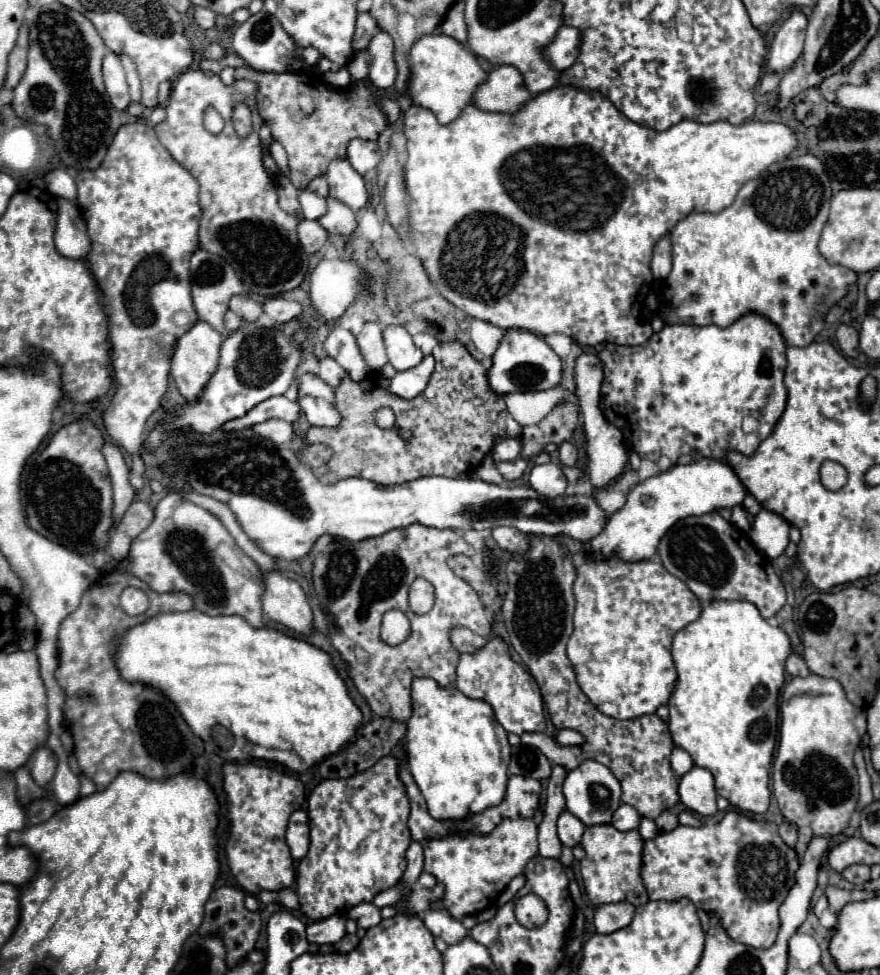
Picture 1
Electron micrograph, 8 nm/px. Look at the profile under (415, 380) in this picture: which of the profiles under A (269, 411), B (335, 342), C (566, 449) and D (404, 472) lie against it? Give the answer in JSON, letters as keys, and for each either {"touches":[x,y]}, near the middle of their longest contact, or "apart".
{"A":"apart","B":"apart","C":"apart","D":{"touches":[420,392]}}

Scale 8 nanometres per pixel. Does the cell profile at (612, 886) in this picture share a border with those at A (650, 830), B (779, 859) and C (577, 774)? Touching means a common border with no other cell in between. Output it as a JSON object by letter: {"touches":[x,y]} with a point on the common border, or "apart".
{"A":{"touches":[641,835]},"B":{"touches":[641,872]},"C":{"touches":[598,824]}}

